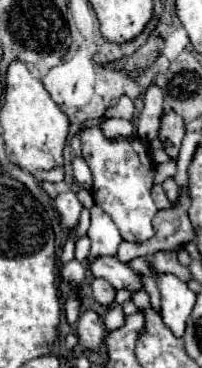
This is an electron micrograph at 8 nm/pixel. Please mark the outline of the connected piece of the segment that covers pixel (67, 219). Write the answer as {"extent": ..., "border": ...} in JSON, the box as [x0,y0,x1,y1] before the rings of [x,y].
{"extent":[54,190,82,230],"border":[[[70,190],[70,192],[62,192],[56,196],[54,200],[56,204],[56,210],[60,212],[60,220],[66,228],[74,230],[78,226],[78,220],[80,220],[80,212],[82,212],[82,204],[80,200],[76,198],[76,194]]]}

